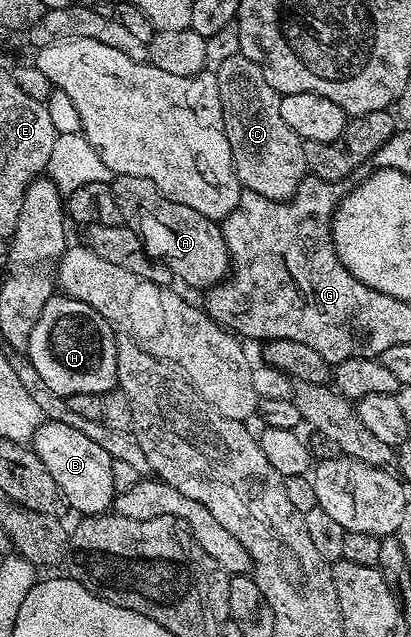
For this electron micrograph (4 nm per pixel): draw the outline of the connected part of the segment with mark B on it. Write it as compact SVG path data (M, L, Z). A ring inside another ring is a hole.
M44 419L41 426L37 426L37 434L29 441L30 447L34 448L37 458L41 458L45 470L57 482L59 491L63 493L64 501L72 504L77 511L83 512L84 517L104 515L114 505L116 498L115 487L113 486L112 458L97 442L92 442L81 430L73 430L73 426L65 426L65 422Z

